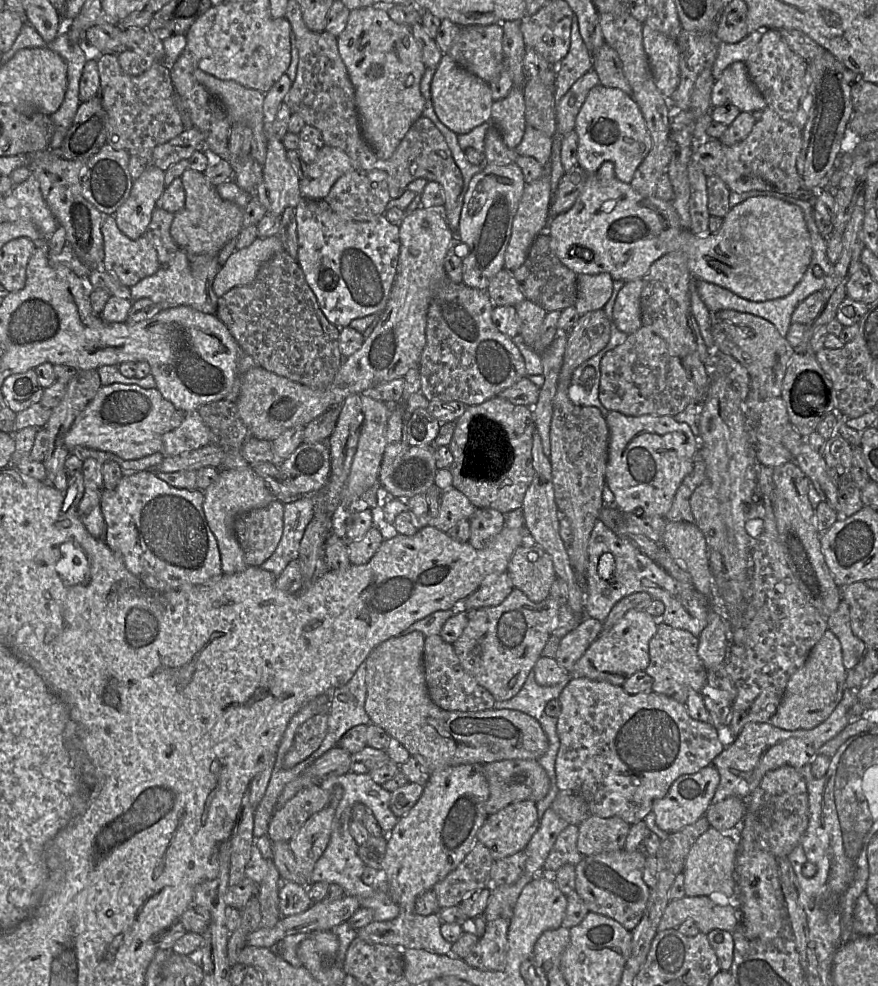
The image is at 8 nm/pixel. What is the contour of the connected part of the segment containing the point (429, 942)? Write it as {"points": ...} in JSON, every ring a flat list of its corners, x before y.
{"points":[[413,913,409,917,409,929,411,930,409,948,425,949,440,955,451,954,452,943,443,938,441,924,438,913,428,916]]}

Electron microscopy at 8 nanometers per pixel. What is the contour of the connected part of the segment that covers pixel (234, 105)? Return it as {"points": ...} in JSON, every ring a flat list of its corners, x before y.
{"points":[[198,67,194,76,222,105,232,124,243,123,251,128,253,133,251,155,263,166,267,155,263,116,265,93,247,88,233,80,219,79]]}

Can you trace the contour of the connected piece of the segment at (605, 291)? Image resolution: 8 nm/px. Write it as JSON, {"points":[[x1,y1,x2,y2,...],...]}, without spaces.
{"points":[[609,273,577,276,577,312,584,314,604,309,613,293,614,280]]}

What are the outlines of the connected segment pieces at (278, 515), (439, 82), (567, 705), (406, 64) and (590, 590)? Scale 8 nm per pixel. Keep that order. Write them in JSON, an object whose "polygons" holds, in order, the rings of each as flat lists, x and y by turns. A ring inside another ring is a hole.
{"polygons":[[[278,499,236,518,235,534,249,566,262,565,274,553,283,533,283,524,284,504]],[[448,53,442,56,436,68,431,83,431,95,438,118,458,135,467,134,491,121,494,100,489,84,461,67]],[[574,677,568,682,558,698,561,706,560,715,557,718,557,733,560,747,556,757,555,774,556,784,560,791,571,792,581,796,589,807,591,815,602,818,619,817,633,825,645,819,652,810,653,804,663,798,669,791,672,783,680,776,693,774,704,767,712,765,712,761,724,749,724,738,711,723,700,722,692,719,684,704,674,699,655,692,639,693,630,695,622,687,605,681,594,681,583,677]],[[387,6,352,10,337,41,340,56,354,86,362,136,378,158,387,160,411,126,423,116,425,100,420,83,427,67,421,47,412,28,394,21,387,12]],[[601,520,596,522,591,532,588,554,586,616,604,622,619,600,636,592,647,592,653,600,660,600,665,606,663,615,658,619,659,622,674,628,687,630,693,635,700,637,708,623,710,601,693,584,685,584,674,579,635,545,617,536],[604,553,611,553,615,557,615,570,609,579,602,578,598,573,599,559]]]}

